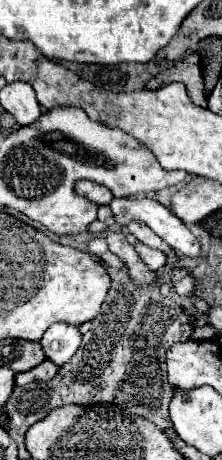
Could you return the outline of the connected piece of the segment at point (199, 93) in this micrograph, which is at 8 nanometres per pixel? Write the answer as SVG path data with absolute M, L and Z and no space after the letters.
M192 53L188 55L182 63L178 63L176 67L170 67L168 71L162 71L158 73L154 79L150 79L146 83L148 89L158 89L158 87L164 87L168 83L184 83L186 85L186 91L188 91L188 97L200 105L200 107L206 107L206 97L204 97L204 79L202 79L202 73L200 73L200 57L198 53Z

